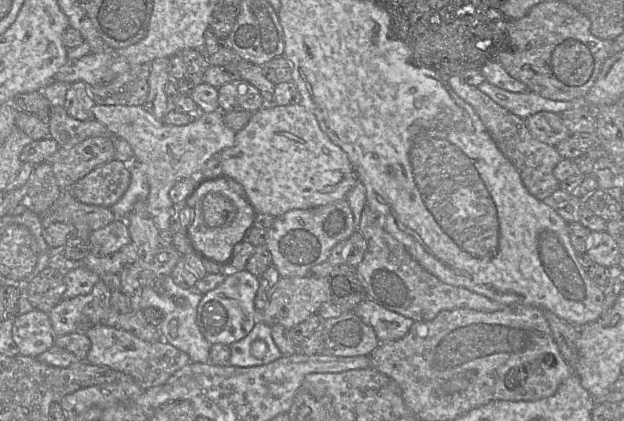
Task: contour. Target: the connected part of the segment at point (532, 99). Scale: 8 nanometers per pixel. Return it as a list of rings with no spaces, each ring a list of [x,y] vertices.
[[[487,81],[477,87],[497,104],[523,119],[541,111],[561,114],[578,104],[578,101],[549,99],[530,90],[510,92]]]

